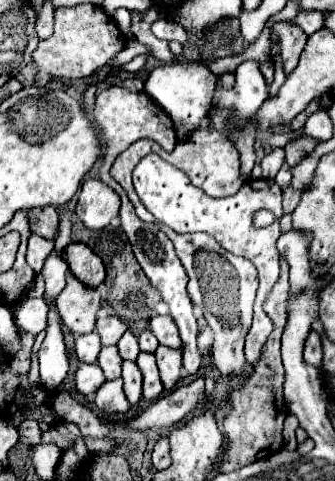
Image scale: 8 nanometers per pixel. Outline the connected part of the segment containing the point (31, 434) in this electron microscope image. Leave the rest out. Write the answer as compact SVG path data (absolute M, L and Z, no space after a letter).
M23 419L17 429L19 429L19 441L23 445L35 445L35 443L39 443L41 429L39 429L39 425L33 419Z

